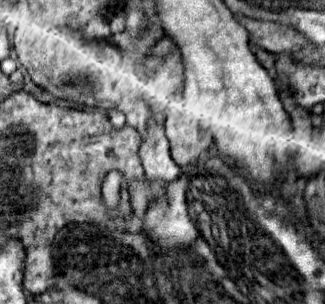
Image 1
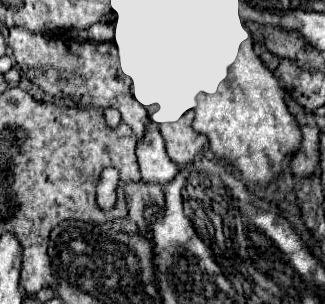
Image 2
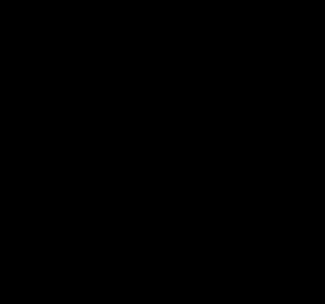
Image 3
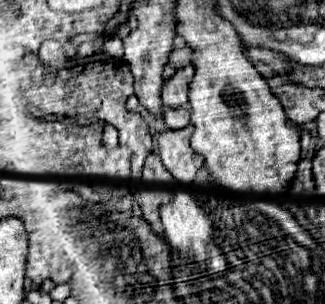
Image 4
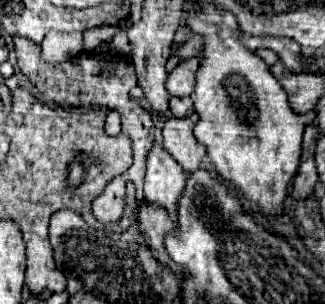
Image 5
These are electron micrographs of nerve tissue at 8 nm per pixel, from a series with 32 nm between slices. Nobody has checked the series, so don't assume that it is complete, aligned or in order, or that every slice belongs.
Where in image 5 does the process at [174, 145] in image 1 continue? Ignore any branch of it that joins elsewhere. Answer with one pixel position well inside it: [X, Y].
[179, 142]

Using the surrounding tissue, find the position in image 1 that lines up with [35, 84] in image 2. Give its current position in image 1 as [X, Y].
[40, 86]

